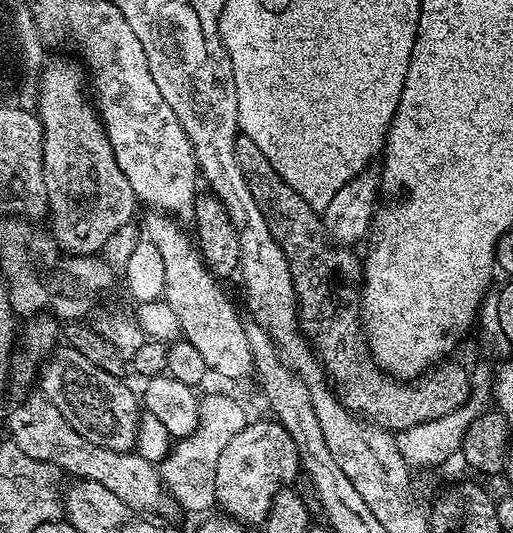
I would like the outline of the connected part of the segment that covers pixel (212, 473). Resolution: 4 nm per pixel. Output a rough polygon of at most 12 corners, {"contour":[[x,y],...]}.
{"contour":[[220,392],[199,397],[200,424],[158,465],[183,511],[217,507],[226,442],[246,423]]}

